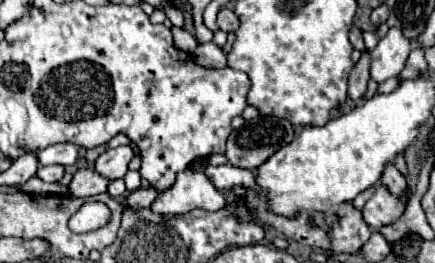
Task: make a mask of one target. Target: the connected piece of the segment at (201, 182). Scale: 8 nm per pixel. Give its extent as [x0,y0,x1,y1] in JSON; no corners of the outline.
[151,169,225,215]

